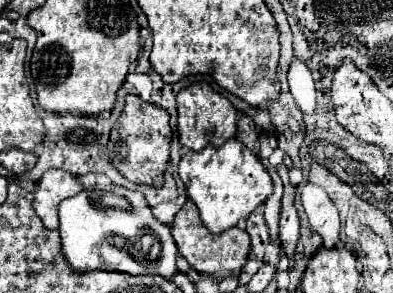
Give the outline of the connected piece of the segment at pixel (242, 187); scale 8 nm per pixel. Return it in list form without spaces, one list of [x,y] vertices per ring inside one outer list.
[[[227,140],[223,146],[207,146],[201,152],[187,152],[179,162],[179,178],[185,184],[187,198],[195,202],[201,222],[211,234],[221,234],[227,228],[247,218],[273,190],[273,182],[265,172],[261,160],[241,142]]]

